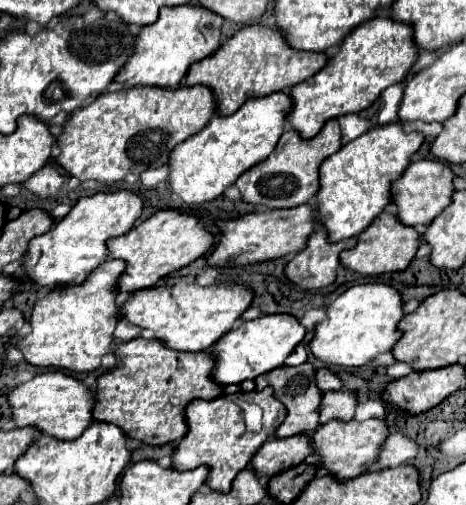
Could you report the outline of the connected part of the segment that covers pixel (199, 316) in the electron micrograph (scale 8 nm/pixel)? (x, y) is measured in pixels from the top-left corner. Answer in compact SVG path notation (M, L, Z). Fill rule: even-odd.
M180 282L172 288L158 286L134 292L122 306L118 316L138 328L148 328L166 348L178 352L204 352L218 342L250 306L252 292L236 284L214 284L200 288L196 282Z

